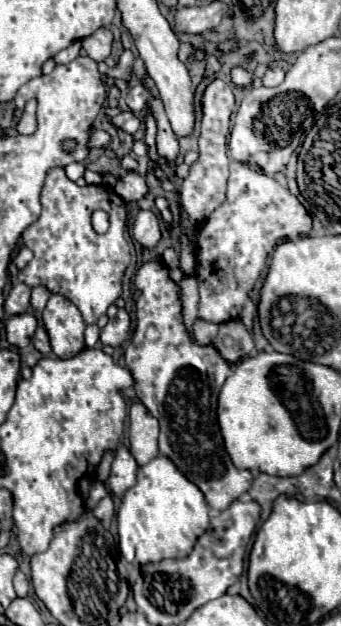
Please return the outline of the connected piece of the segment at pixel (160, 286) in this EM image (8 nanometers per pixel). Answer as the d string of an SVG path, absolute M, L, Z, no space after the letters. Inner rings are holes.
M155 258L143 264L133 284L135 288L141 288L141 296L137 300L137 328L133 332L131 344L125 350L125 364L133 376L133 382L135 382L133 388L139 402L151 412L151 416L159 420L159 426L161 426L159 454L173 460L173 464L181 470L181 474L203 492L207 504L213 510L225 510L231 502L235 502L243 492L249 490L251 480L253 480L249 470L239 470L233 466L225 450L223 436L217 422L217 396L221 392L225 378L229 376L229 364L217 354L217 350L213 350L213 346L199 346L189 340L183 326L177 284L169 278L167 266L163 264L161 258ZM149 328L157 330L157 338L151 340L147 336Z

